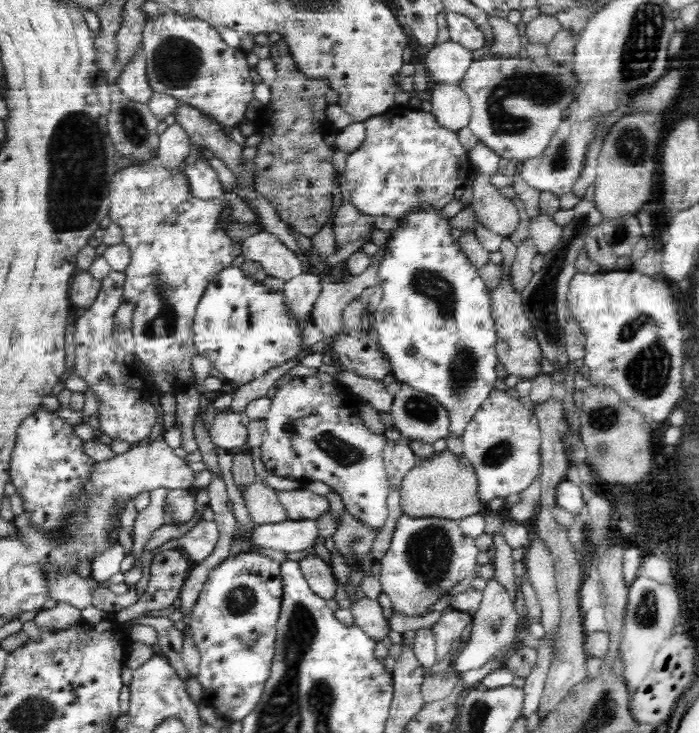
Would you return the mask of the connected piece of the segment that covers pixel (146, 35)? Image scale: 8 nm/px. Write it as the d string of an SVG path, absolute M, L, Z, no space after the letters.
M167 9L161 15L146 21L142 31L142 42L144 59L147 62L148 84L153 93L168 94L182 103L197 108L220 124L221 128L225 129L226 136L234 124L238 124L242 118L246 120L244 112L248 108L248 102L253 98L255 85L250 77L252 66L246 61L246 52L226 45L211 24L201 19L193 19L191 16L177 15L174 11Z

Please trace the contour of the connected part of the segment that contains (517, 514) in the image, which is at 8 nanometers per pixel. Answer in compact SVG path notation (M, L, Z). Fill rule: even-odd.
M540 462L534 480L524 488L523 492L518 493L518 502L514 502L511 507L507 508L509 510L507 516L512 522L531 525L541 499L541 474L542 467Z

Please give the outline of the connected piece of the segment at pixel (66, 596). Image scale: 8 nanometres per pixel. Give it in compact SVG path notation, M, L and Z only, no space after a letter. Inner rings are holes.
M52 573L49 576L49 591L51 598L58 602L65 602L74 608L84 610L91 605L93 590L96 587L108 587L112 593L121 595L128 590L128 585L124 582L119 584L110 583L110 581L98 582L91 576L81 577L76 573Z

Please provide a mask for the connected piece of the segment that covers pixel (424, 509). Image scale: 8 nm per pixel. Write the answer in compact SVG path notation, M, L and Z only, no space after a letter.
M448 448L417 461L399 487L402 510L414 518L438 517L459 521L464 516L480 513L484 503L478 496L476 471L467 456L456 456Z

